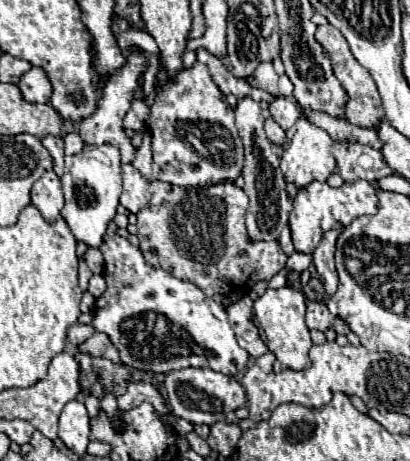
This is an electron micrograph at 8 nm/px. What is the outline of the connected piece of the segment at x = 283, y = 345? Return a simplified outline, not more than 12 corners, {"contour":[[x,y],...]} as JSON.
{"contour":[[267,288],[253,302],[275,372],[309,368],[305,296]]}

